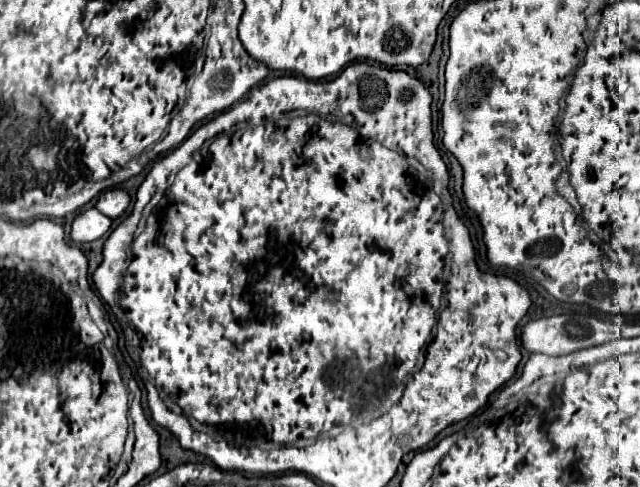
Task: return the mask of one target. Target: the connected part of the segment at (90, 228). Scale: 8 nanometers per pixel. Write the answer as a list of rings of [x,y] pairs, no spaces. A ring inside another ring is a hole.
[[[88,208],[74,218],[70,238],[74,242],[94,242],[110,230],[110,224],[112,220],[108,216],[104,216],[96,208]]]

